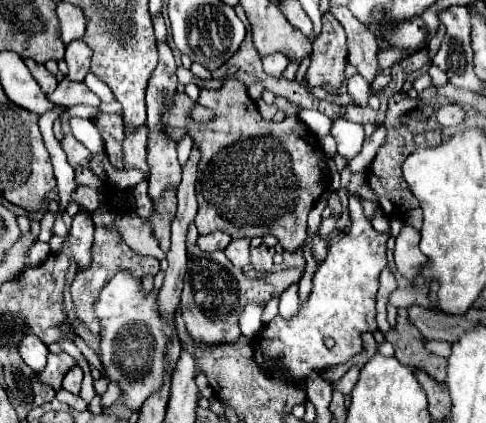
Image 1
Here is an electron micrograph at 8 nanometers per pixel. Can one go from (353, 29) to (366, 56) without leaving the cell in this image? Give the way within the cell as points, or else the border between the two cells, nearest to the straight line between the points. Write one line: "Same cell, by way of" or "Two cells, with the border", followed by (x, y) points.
Same cell, by way of (367, 53)

